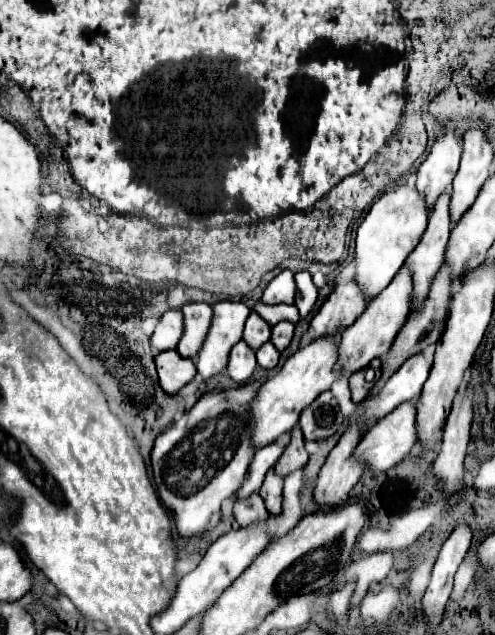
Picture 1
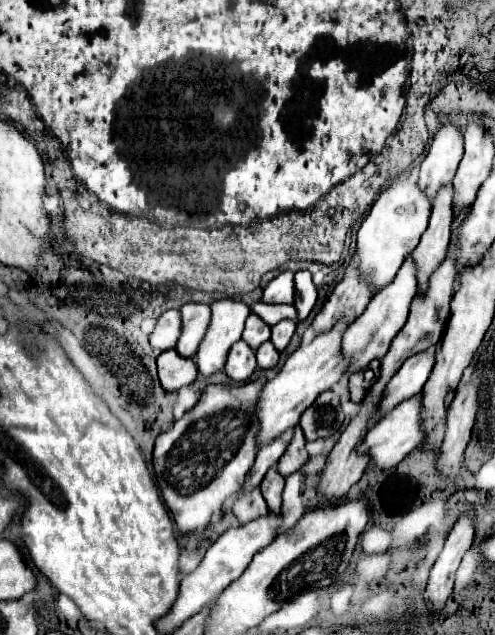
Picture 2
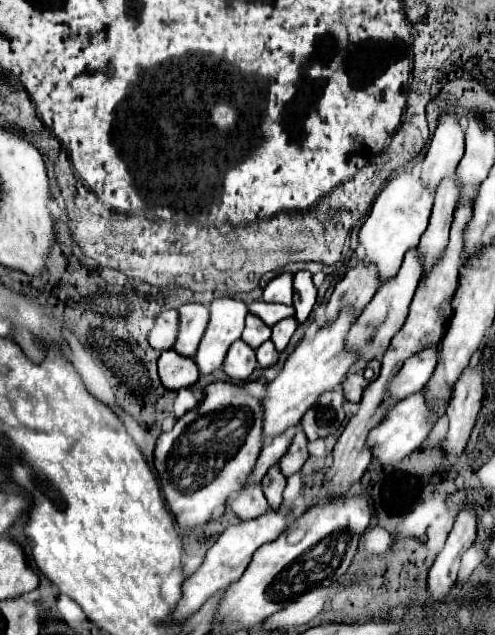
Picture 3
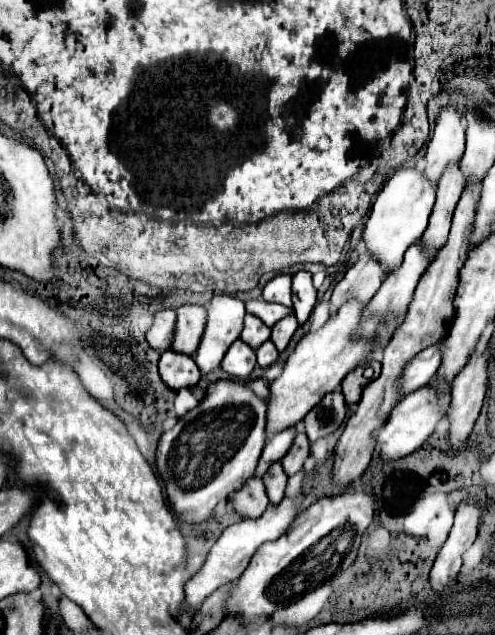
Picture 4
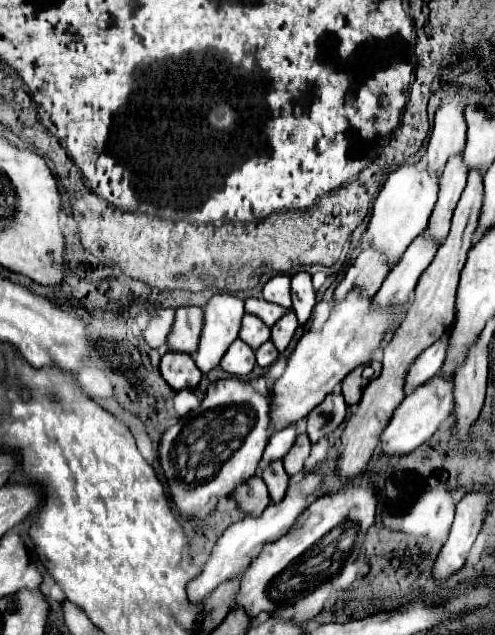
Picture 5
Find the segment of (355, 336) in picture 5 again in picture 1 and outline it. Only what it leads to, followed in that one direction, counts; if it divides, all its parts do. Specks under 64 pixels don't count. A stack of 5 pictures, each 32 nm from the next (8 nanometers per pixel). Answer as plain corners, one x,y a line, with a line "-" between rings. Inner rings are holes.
324,336
300,348
294,356
290,356
284,362
282,370
276,376
268,378
258,388
250,404
250,412
254,418
254,426
252,426
254,448
272,444
278,436
282,436
284,432
290,432
298,422
300,412
306,406
310,406
318,398
318,394
322,394
324,390
330,390
330,384
336,380
336,374
332,370
336,364
336,358
338,358
338,336

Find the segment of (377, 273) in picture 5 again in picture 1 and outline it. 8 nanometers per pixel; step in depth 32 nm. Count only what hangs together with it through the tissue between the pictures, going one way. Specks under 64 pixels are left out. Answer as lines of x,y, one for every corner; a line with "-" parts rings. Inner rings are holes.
354,280
338,286
328,300
322,304
318,314
312,318
308,336
312,340
336,332
336,328
344,330
356,322
356,318
364,312
366,302
360,294
360,288
354,284

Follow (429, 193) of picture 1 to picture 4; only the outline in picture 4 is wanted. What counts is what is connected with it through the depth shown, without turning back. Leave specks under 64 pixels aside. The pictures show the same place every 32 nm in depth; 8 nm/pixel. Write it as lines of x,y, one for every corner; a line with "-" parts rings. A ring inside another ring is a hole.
446,106
436,118
434,134
426,148
424,176
438,184
440,176
464,154
464,124
462,114
454,106

